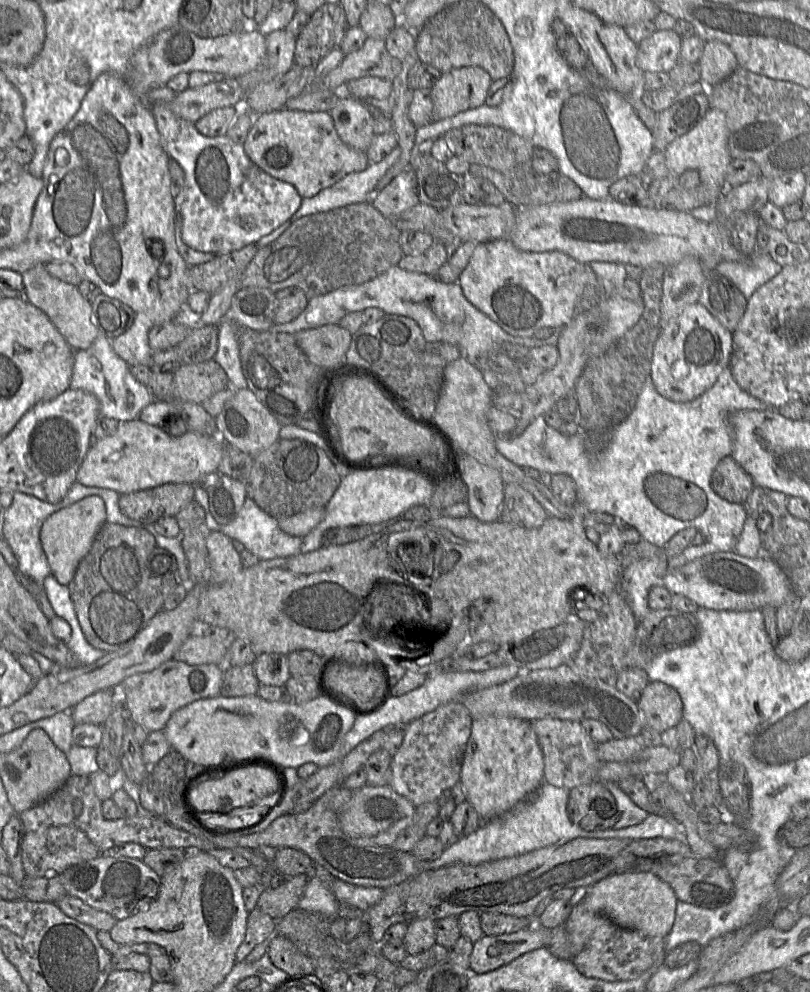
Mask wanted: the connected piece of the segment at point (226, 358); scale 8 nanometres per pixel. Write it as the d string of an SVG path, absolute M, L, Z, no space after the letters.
M229 317L218 324L218 349L213 358L224 369L236 390L248 388L239 355L238 326Z

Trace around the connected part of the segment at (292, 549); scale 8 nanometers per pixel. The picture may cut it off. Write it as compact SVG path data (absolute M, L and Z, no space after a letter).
M194 485L194 500L197 501L204 509L207 532L221 532L228 536L231 540L240 541L245 546L245 550L248 550L260 560L289 557L300 553L301 551L303 538L284 533L280 529L278 521L262 511L249 497L246 498L237 517L231 523L225 525L218 524L212 517L209 511L207 490Z

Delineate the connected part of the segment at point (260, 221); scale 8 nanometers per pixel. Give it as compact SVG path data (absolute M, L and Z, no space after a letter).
M153 103L151 104L151 112L155 118L156 127L160 134L161 142L165 151L171 158L175 159L179 163L185 173L185 184L183 191L176 198L176 211L182 219L181 237L187 246L197 251L209 252L215 255L227 254L234 250L239 250L248 244L256 244L261 237L270 234L293 216L293 214L300 207L302 197L292 184L276 179L257 167L246 155L243 144L233 142L226 135L217 137L207 137L202 135L197 131L193 123L176 116L168 108L167 104L168 103Z

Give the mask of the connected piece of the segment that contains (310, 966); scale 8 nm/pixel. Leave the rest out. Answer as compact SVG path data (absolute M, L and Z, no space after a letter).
M274 934L270 938L267 954L272 964L288 975L308 975L315 971L313 960L282 935Z

